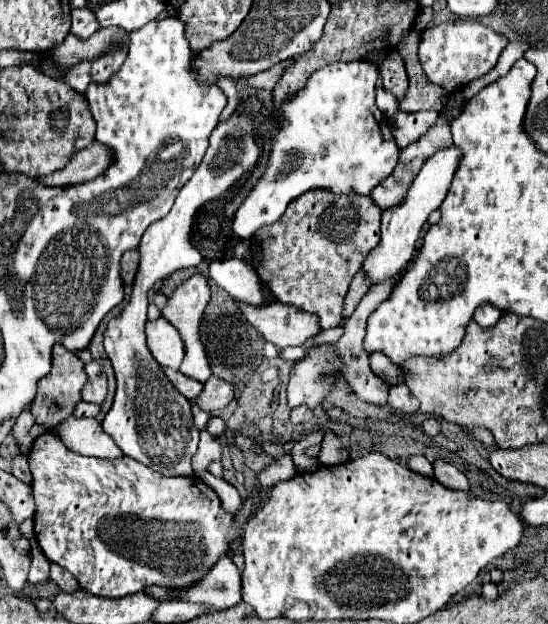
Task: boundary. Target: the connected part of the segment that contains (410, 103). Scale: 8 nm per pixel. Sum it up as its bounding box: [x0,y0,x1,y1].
[398,31,448,113]

